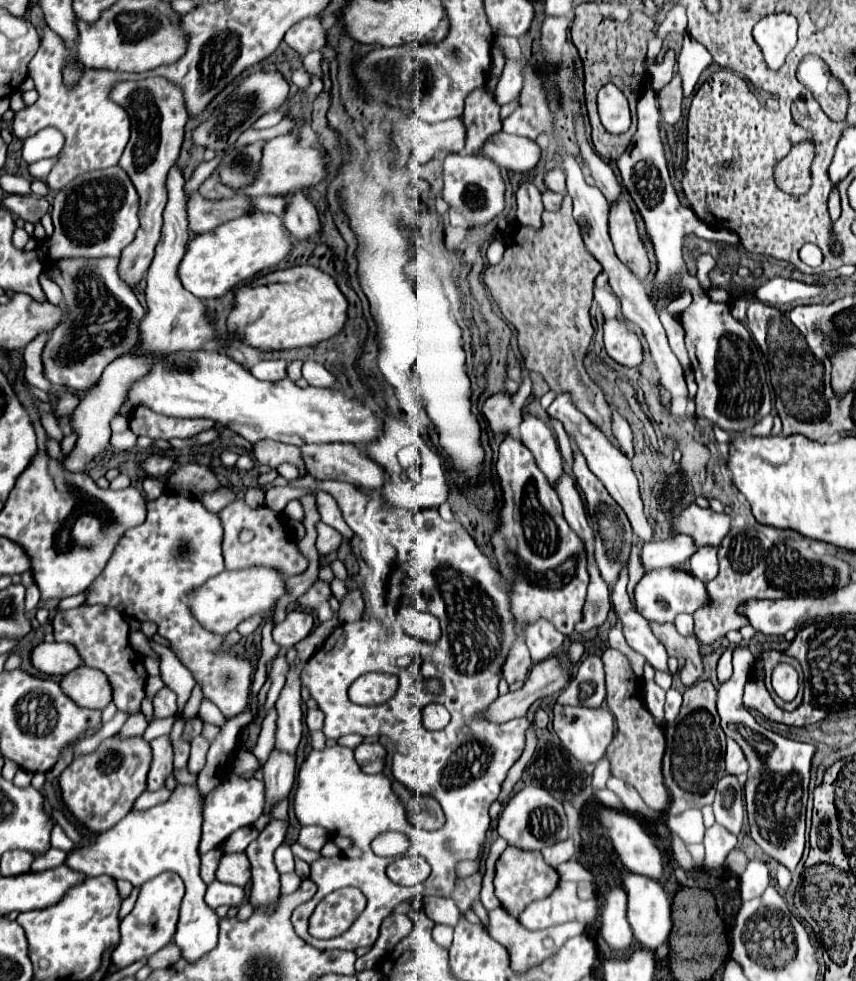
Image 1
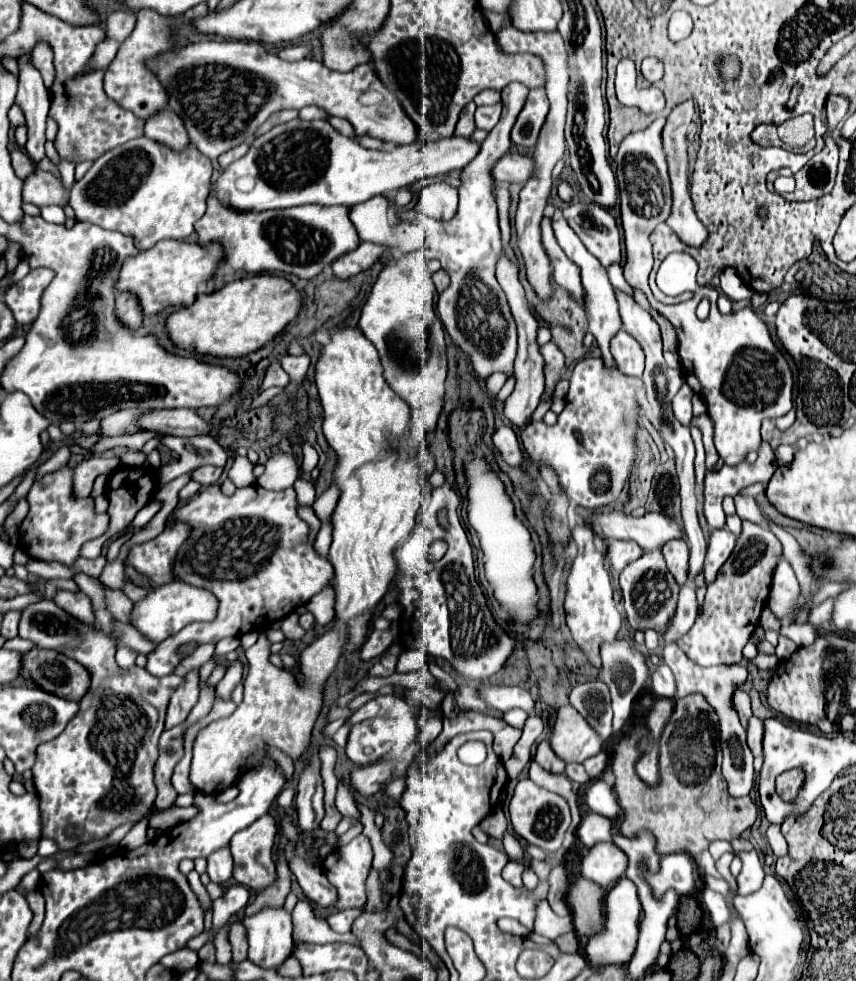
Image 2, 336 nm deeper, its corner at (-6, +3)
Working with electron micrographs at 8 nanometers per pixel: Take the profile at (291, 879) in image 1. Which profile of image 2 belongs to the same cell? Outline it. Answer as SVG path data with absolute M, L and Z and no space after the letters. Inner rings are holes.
M301 899L297 901L293 909L293 941L309 941L309 943L335 943L335 941L349 941L357 945L357 939L351 933L335 933L331 927L323 921L317 919L313 913L313 907L309 901Z

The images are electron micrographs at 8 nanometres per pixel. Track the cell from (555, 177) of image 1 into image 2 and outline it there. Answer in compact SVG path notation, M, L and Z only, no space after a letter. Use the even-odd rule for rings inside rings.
M509 151L495 161L495 165L491 167L491 175L497 183L503 183L503 185L525 183L527 177L531 175L531 159L515 151Z

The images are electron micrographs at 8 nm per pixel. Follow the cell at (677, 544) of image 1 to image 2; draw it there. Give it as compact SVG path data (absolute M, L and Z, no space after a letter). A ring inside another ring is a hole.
M607 541L605 545L605 561L615 571L625 569L631 561L641 557L641 553L639 545L631 545L631 541Z

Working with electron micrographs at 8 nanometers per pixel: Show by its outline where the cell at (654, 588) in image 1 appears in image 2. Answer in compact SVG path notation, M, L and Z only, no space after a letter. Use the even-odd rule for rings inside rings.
M659 549L643 553L637 561L629 563L621 571L621 591L623 591L623 601L625 601L625 613L627 621L633 629L645 631L645 629L655 629L657 633L663 633L669 625L669 621L675 615L677 607L677 595L679 595L679 585L673 581L671 573L667 571L665 557Z

